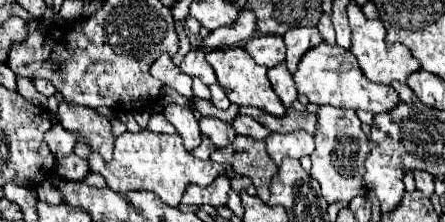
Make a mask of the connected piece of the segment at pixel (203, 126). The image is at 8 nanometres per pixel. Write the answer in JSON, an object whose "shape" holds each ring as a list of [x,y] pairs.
{"shape":[[[200,118],[200,130],[202,134],[206,134],[218,148],[228,146],[236,134],[234,128],[228,122],[222,122],[218,118]]]}

